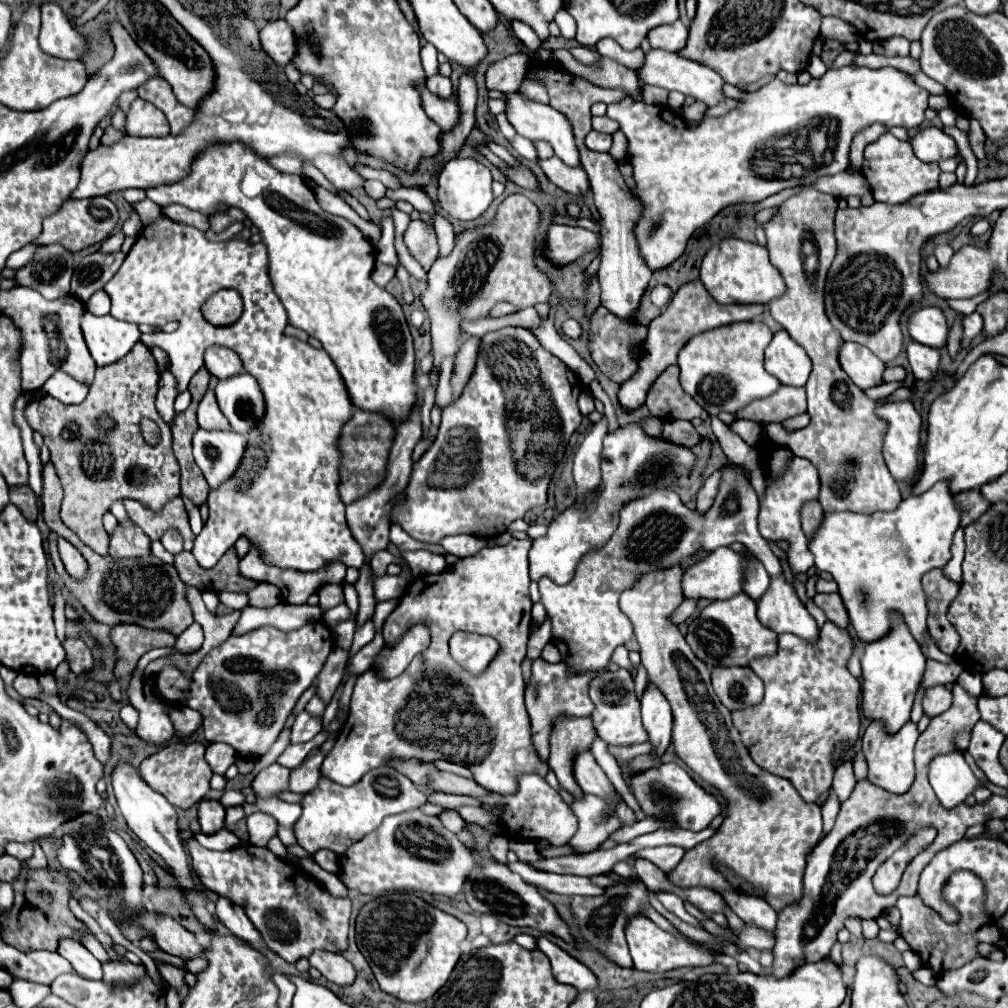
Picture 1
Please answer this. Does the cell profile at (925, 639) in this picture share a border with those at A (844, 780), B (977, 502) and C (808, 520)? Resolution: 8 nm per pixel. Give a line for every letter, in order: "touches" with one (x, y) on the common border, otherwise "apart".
A: apart
B: touches (959, 510)
C: touches (818, 525)

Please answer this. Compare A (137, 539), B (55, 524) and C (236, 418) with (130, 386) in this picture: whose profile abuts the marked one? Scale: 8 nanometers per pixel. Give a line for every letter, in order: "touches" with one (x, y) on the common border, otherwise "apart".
A: touches (108, 543)
B: touches (61, 503)
C: apart

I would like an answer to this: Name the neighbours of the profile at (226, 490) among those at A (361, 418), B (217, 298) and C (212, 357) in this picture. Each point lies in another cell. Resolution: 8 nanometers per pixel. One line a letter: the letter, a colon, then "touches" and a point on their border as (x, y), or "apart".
A: touches (340, 459)
B: touches (213, 293)
C: touches (225, 347)

